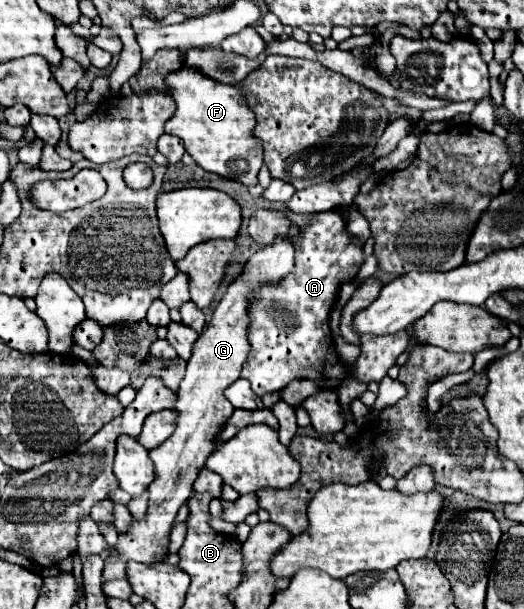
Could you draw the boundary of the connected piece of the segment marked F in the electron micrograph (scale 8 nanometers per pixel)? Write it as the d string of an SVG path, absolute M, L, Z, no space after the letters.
M186 67L172 71L164 77L168 95L176 103L176 113L166 123L166 133L176 135L184 141L186 151L196 159L196 163L212 173L228 179L236 179L242 185L256 185L258 171L262 167L262 141L252 135L254 115L250 107L240 99L240 91L232 85L216 83L208 79L196 67Z

